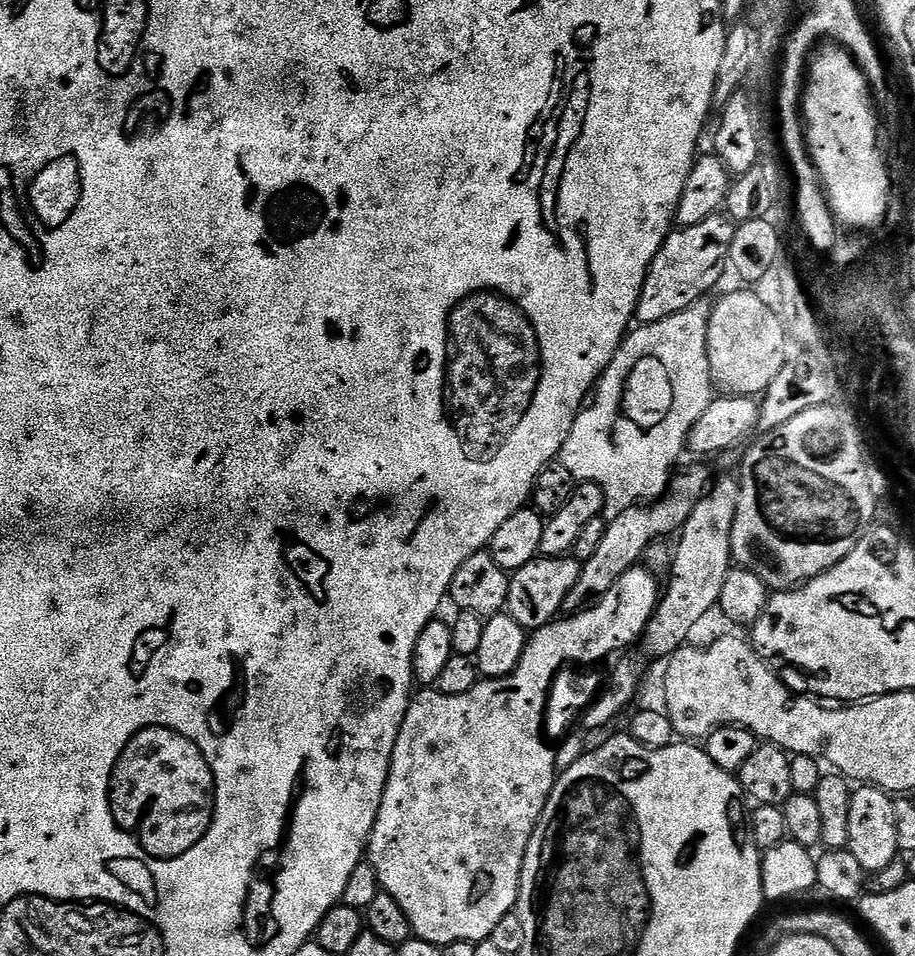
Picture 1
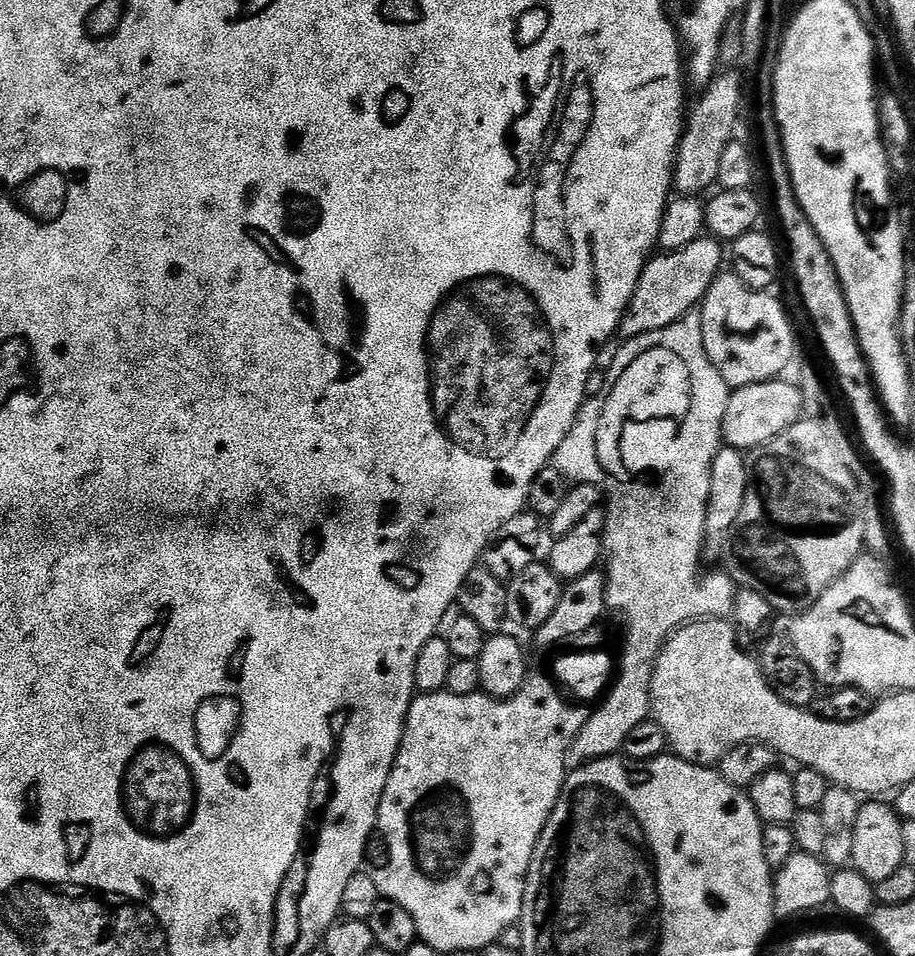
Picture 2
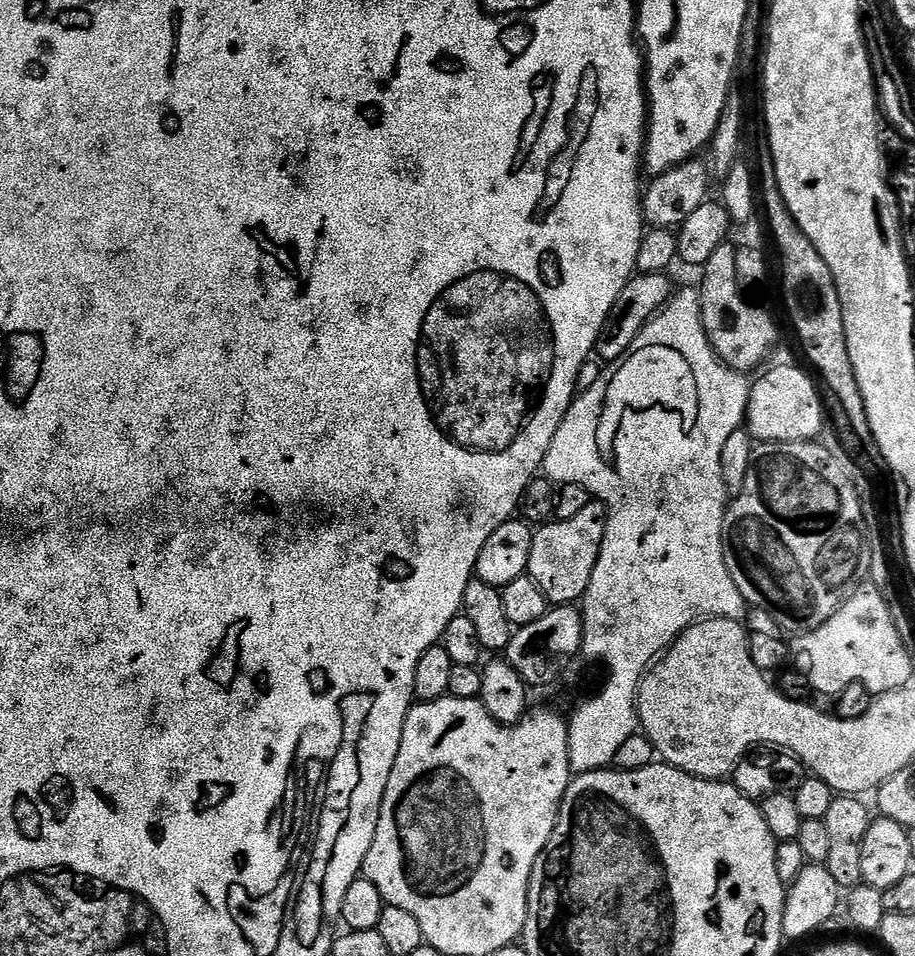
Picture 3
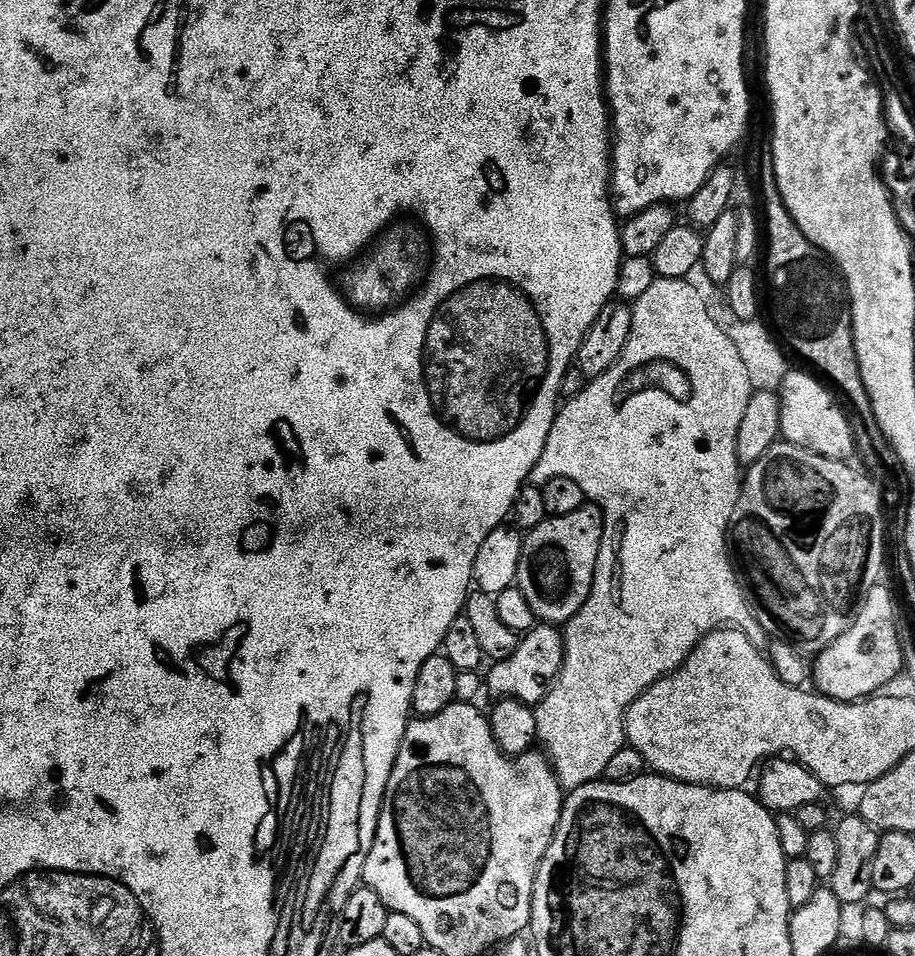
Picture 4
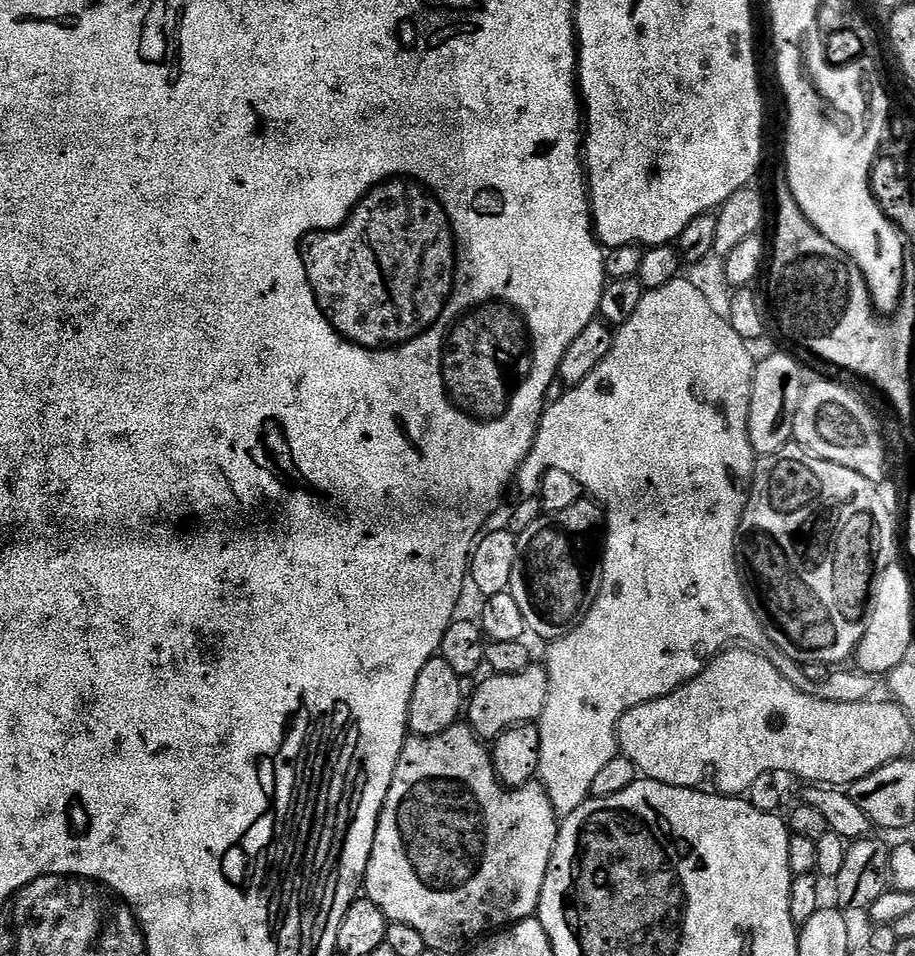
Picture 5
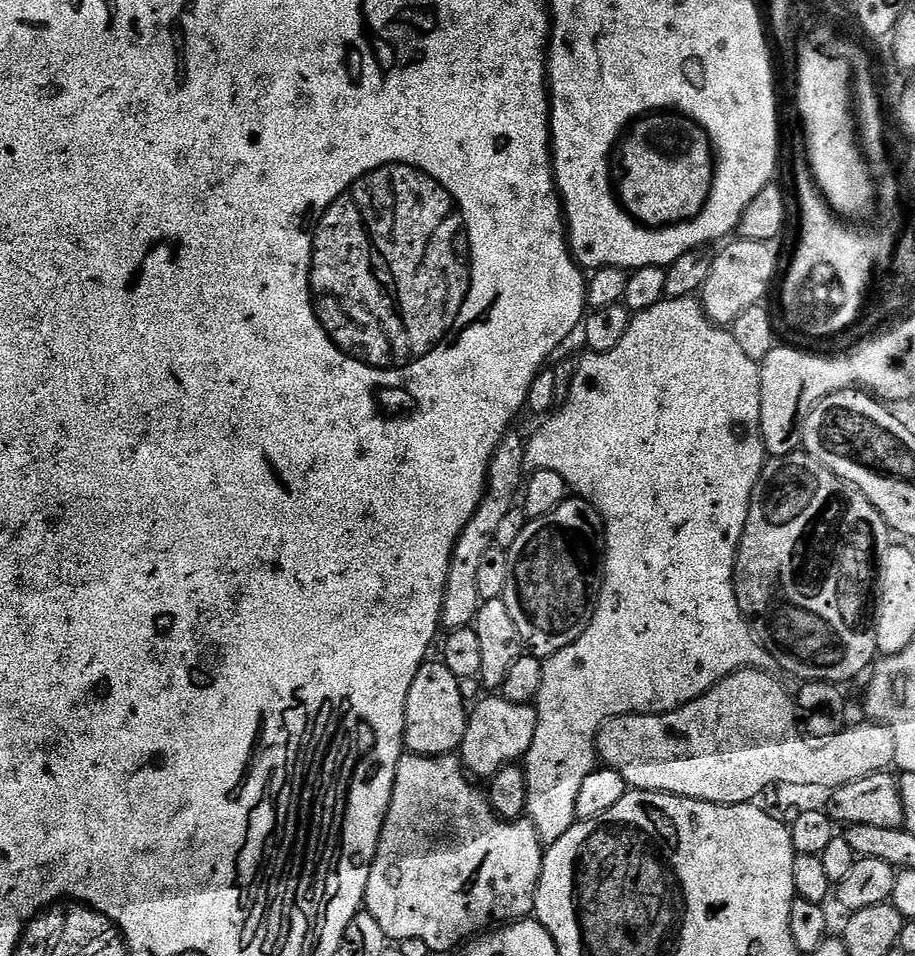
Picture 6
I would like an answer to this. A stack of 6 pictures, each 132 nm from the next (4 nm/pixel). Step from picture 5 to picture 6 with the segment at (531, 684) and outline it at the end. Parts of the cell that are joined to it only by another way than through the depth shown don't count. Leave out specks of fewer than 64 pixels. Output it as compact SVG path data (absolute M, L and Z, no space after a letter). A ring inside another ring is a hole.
M502 694L485 695L475 701L469 711L468 729L458 749L459 759L473 777L490 778L506 765L523 761L530 750L530 742L534 742L537 726L538 718L532 704L512 702Z

